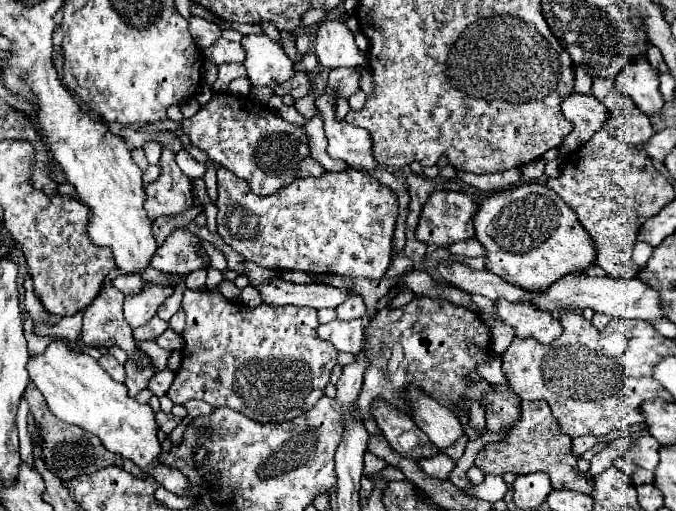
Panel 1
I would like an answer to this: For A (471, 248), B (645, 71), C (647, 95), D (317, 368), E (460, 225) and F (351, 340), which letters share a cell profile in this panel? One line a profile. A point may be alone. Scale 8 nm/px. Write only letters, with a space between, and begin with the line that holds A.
A
B C
D
E
F

